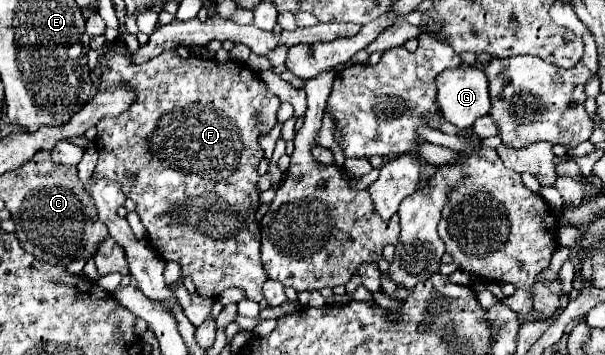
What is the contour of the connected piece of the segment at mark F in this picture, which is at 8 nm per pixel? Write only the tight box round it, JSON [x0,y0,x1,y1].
[91,40,281,302]

